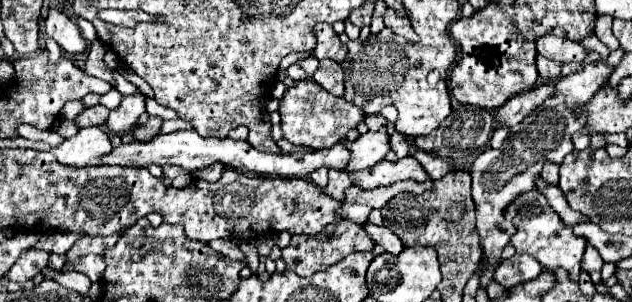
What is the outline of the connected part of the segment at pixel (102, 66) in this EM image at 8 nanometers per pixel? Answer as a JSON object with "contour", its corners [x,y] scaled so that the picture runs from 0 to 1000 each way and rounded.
{"contour":[[[150,126],[141,152],[141,185],[138,185],[138,205],[134,205],[134,238],[141,252],[150,252],[157,265],[166,265],[176,278],[176,291],[182,291],[182,258],[176,245],[176,225],[163,205],[163,179],[166,179],[166,152],[157,126]]]}

